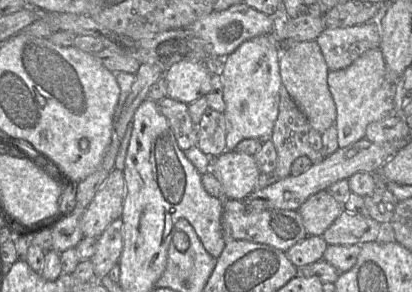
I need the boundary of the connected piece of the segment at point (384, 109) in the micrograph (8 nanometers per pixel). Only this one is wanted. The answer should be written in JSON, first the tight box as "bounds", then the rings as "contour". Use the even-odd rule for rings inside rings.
{"bounds":[328,47,394,148],"contour":[[[380,47],[370,49],[348,67],[329,71],[328,86],[336,105],[338,147],[344,148],[365,137],[367,126],[394,113],[394,85],[388,81]]]}

